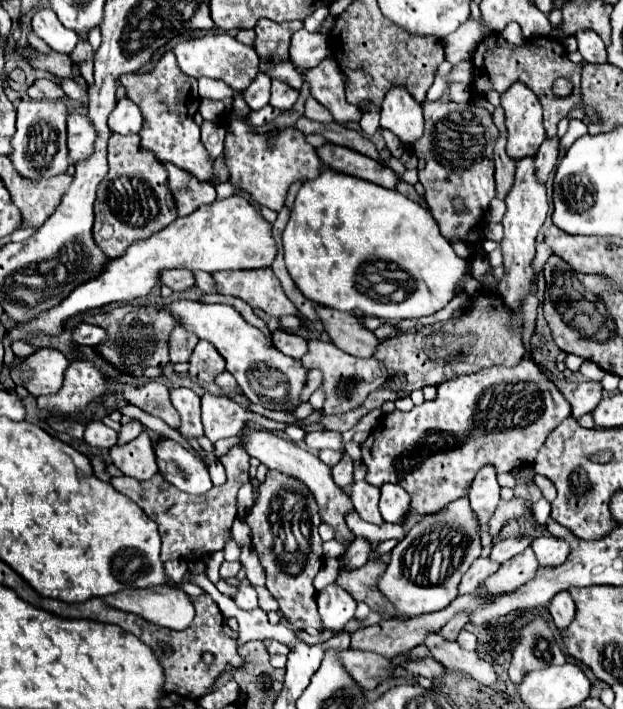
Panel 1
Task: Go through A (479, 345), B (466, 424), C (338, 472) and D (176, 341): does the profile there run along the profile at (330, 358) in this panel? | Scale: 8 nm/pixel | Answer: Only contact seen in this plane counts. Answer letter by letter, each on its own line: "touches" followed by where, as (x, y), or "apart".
A: touches (385, 367)
B: apart
C: apart
D: apart

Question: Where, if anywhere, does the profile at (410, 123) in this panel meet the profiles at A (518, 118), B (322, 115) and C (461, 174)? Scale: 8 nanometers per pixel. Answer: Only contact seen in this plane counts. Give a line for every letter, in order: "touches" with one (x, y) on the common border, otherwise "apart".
A: apart
B: apart
C: touches (423, 128)

